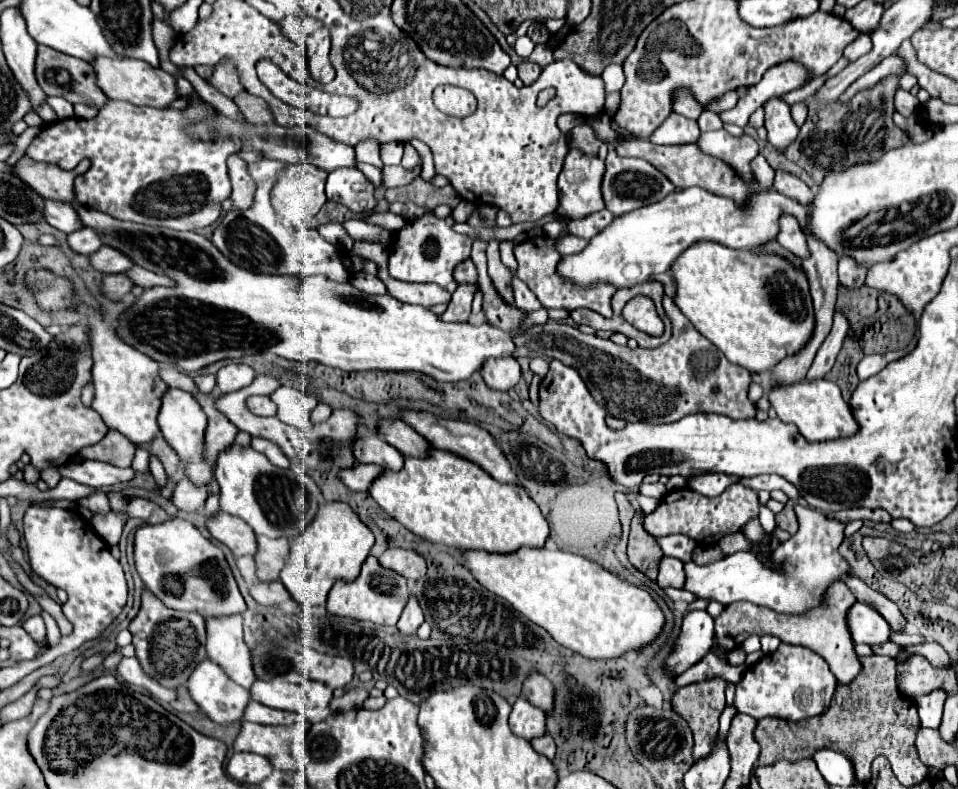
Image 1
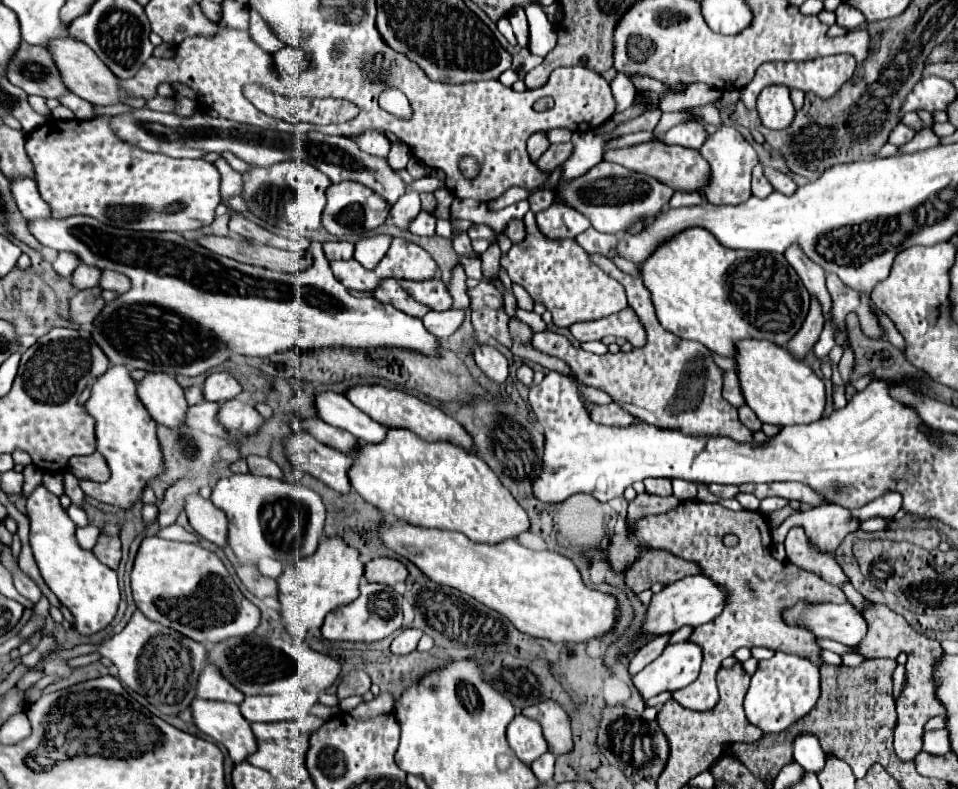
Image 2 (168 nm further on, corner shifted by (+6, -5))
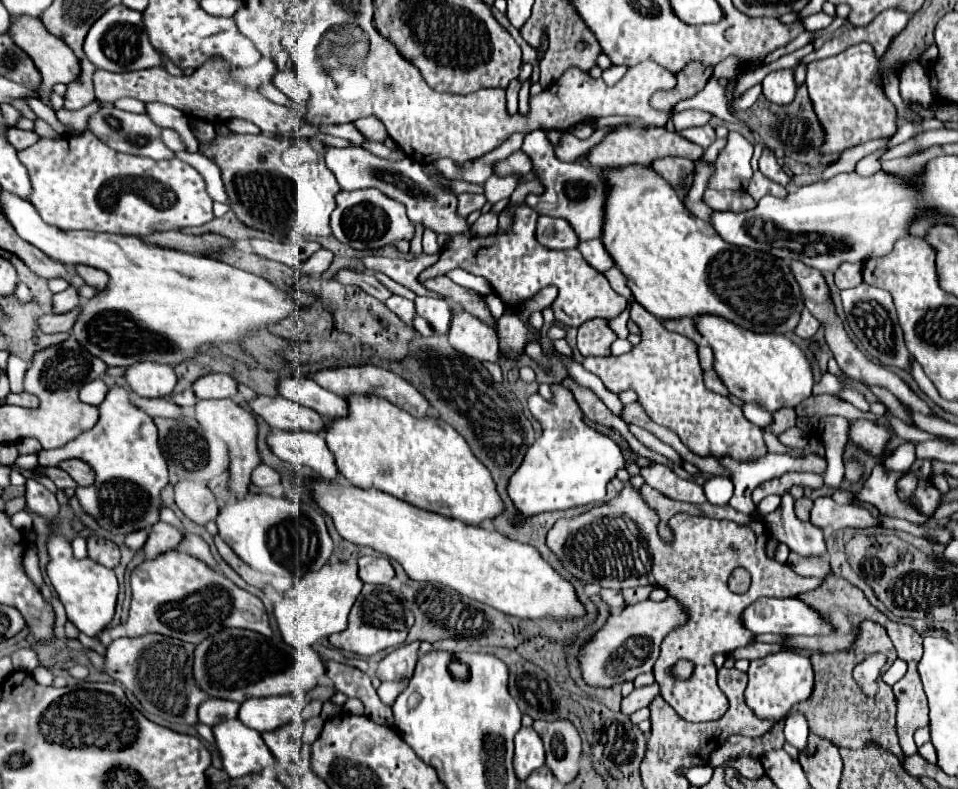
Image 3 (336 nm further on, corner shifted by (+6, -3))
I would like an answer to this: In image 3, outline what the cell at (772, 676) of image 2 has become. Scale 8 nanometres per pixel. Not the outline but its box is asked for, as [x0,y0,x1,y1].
[746,650,814,720]

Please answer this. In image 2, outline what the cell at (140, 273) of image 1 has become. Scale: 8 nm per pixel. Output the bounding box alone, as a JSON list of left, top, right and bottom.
[100,270,132,294]

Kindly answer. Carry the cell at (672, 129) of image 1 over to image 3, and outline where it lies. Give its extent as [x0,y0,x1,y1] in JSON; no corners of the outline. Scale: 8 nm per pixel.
[680,124,716,150]

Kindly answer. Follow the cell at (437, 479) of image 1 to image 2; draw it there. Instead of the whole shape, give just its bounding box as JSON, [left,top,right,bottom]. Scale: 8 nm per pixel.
[348,430,530,544]

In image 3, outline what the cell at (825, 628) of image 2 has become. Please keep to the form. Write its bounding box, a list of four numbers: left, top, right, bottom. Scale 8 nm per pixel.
[742,597,832,636]

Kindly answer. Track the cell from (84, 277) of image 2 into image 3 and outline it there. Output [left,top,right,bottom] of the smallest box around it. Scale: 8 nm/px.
[52,280,80,314]

